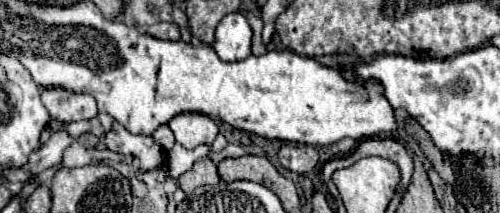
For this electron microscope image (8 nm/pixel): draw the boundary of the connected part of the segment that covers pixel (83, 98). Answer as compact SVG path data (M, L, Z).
M44 89L42 103L48 109L50 117L60 123L94 119L98 115L94 97L88 93L72 93L66 89Z

